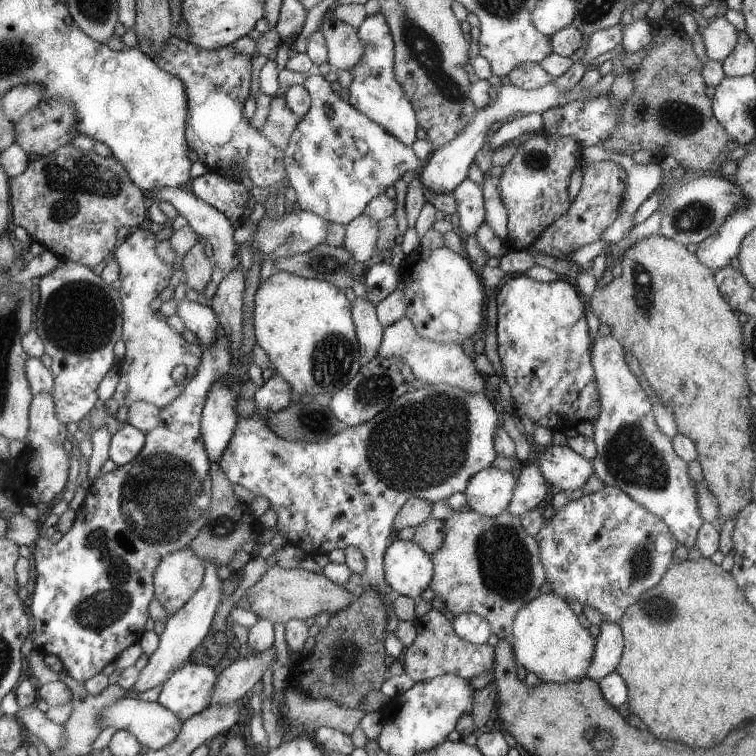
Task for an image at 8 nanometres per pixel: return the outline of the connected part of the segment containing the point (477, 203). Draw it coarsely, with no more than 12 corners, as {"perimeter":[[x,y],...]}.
{"perimeter":[[465,178],[453,189],[458,226],[473,234],[484,222],[481,187]]}

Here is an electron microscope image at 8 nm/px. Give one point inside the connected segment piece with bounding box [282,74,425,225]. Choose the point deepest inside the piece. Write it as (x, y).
(337, 160)

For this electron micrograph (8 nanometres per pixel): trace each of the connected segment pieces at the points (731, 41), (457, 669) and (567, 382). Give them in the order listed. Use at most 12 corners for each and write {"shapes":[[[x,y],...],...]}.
{"shapes":[[[724,16],[700,34],[709,61],[723,62],[737,32]],[[435,609],[411,621],[413,682],[489,672],[495,648],[465,642]],[[573,282],[493,295],[515,412],[593,424],[599,388]]]}

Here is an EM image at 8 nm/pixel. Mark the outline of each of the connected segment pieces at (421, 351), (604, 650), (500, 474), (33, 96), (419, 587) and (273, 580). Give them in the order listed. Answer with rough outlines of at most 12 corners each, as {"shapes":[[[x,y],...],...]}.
{"shapes":[[[403,316],[384,326],[381,358],[401,358],[425,384],[483,392],[455,342],[417,334]],[[601,622],[585,677],[599,684],[615,670],[623,637],[618,622]],[[489,466],[463,494],[472,511],[494,517],[508,508],[511,471]],[[39,84],[5,91],[1,110],[15,124],[41,100]],[[392,540],[384,579],[392,595],[417,601],[432,582],[427,552],[411,540]],[[274,564],[245,590],[272,623],[337,613],[353,600],[323,573]]]}

